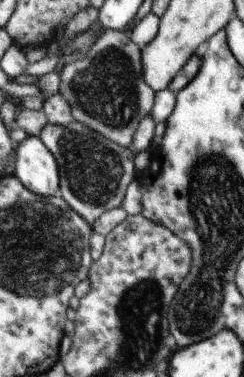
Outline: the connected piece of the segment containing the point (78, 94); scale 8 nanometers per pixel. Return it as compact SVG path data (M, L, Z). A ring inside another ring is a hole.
M105 29L91 48L86 50L82 59L63 65L58 92L68 101L75 121L84 123L86 127L94 129L110 141L134 151L134 134L140 121L152 111L156 95L142 75L141 49L129 36L130 34L118 29Z

